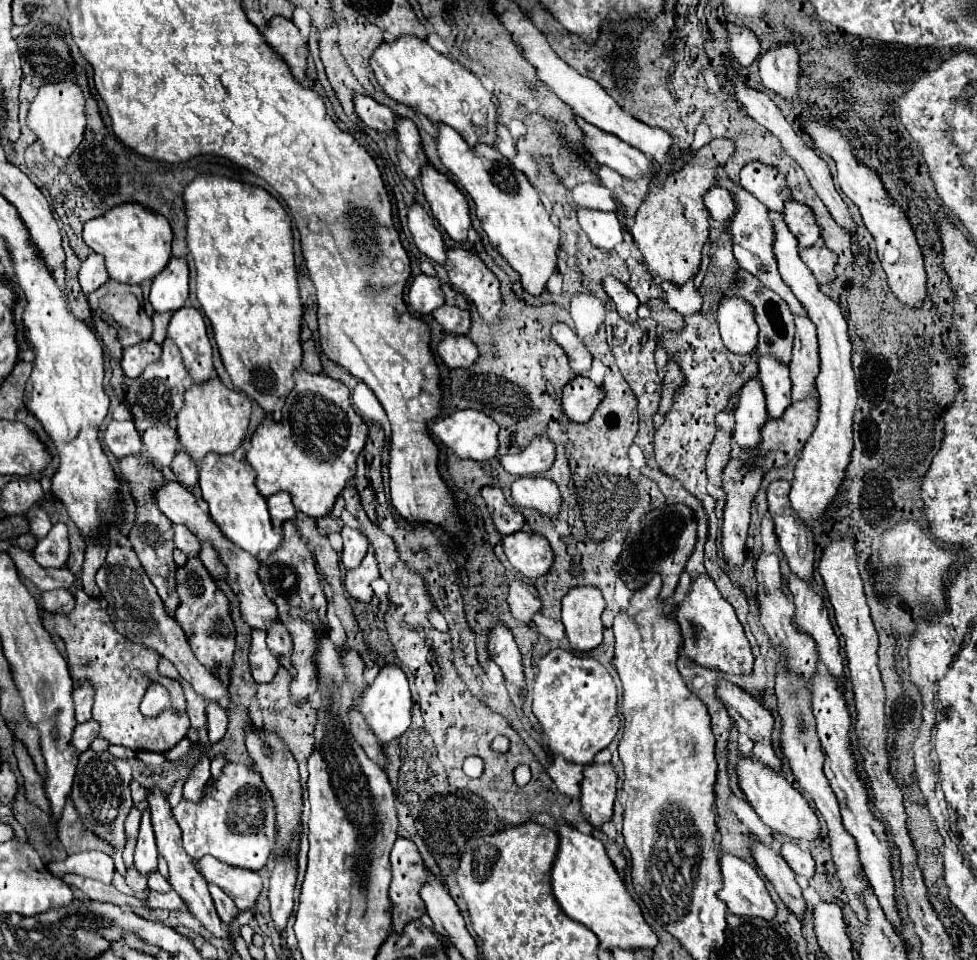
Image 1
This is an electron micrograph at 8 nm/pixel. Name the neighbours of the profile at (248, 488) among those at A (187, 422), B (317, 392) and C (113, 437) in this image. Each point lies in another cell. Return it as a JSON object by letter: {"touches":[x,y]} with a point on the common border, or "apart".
{"A":{"touches":[214,452]},"B":{"touches":[255,478]},"C":"apart"}

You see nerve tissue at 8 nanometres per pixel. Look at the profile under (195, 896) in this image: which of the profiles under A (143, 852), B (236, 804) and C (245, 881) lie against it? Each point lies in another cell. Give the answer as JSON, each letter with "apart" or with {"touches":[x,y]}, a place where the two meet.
{"A":{"touches":[153,832]},"B":{"touches":[181,837]},"C":{"touches":[202,875]}}

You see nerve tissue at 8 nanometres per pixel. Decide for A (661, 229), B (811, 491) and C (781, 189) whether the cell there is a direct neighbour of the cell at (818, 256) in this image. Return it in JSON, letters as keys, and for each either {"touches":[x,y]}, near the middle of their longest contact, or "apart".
{"A":"apart","B":{"touches":[808,267]},"C":"apart"}

